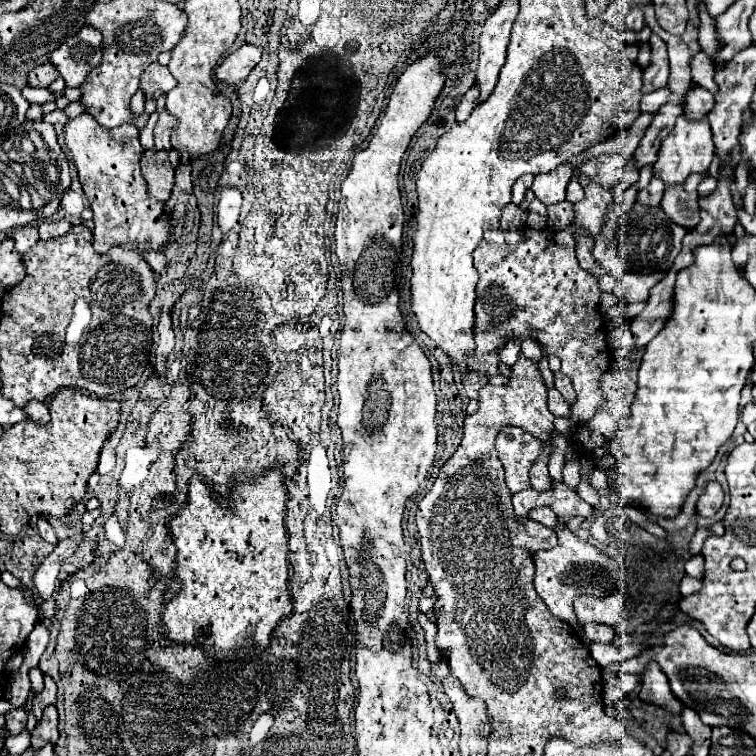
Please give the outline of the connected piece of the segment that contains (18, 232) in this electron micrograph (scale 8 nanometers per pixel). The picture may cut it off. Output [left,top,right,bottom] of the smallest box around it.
[12,226,40,254]

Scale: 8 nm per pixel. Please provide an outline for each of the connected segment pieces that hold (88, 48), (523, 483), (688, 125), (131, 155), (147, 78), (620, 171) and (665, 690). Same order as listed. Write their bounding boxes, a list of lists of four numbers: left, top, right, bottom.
[[50,26,102,86],[496,426,546,494],[654,114,714,184],[64,114,170,252],[140,62,176,94],[574,154,632,188],[640,662,684,712]]

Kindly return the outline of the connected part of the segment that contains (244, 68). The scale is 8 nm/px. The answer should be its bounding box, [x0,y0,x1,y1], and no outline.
[214,44,260,86]

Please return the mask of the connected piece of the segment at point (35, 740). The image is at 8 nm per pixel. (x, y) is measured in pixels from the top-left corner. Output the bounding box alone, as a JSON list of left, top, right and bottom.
[30,706,58,750]

